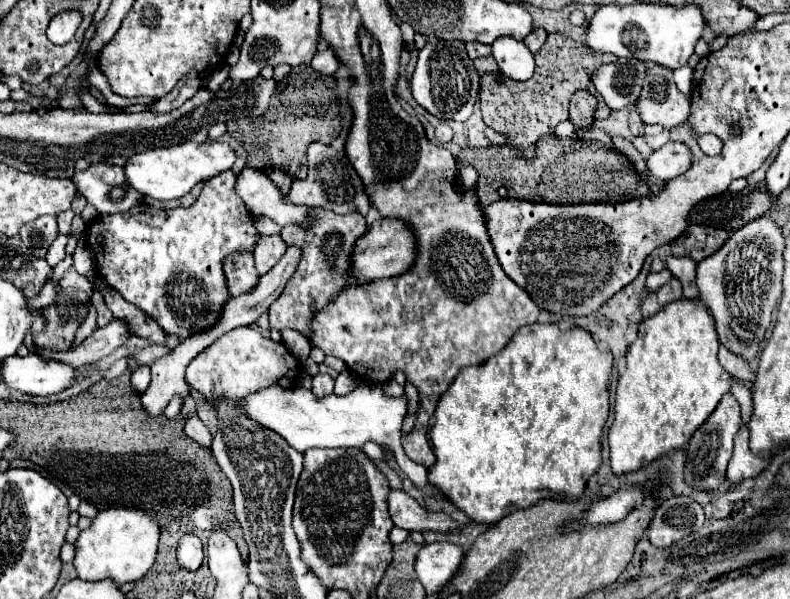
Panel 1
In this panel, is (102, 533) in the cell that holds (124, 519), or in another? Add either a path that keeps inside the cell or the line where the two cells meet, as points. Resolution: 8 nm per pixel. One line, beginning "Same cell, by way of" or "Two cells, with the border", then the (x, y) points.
Same cell, by way of (111, 521)

